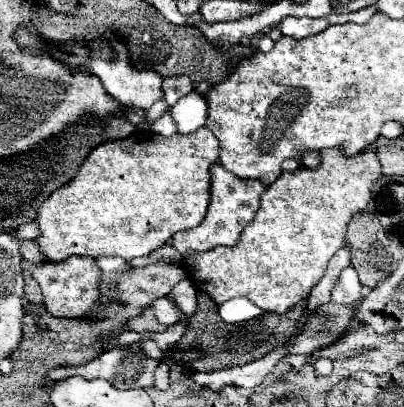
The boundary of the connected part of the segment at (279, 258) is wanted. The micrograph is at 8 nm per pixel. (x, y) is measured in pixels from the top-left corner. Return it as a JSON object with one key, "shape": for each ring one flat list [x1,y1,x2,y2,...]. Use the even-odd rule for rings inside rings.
{"shape":[[324,150,318,170,298,168,296,172,282,172,280,178,268,186,260,198,254,220,242,230,236,246,216,246,208,252,180,254,174,246,166,244,130,264,180,264,194,288,208,294,216,304,244,296,264,312,286,314,308,298,312,288,322,280,330,258,346,242,350,220,368,206,370,186,380,176,382,168,374,152,366,150,356,158,344,158,340,150]]}

